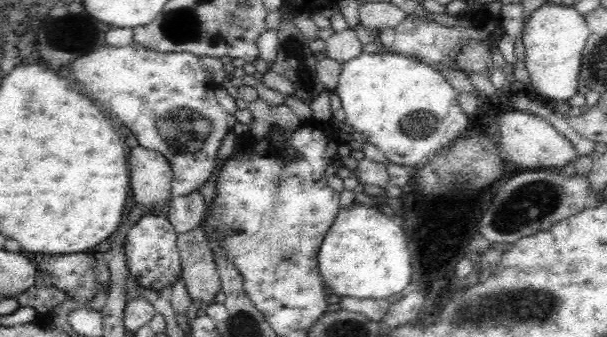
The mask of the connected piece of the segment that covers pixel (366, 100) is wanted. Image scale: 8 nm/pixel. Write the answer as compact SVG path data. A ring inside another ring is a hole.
M363 52L342 63L335 92L339 96L346 120L354 131L365 135L367 142L377 146L390 163L396 165L421 167L439 150L463 136L469 127L469 117L457 102L457 90L439 71L415 57L390 52L388 54Z

